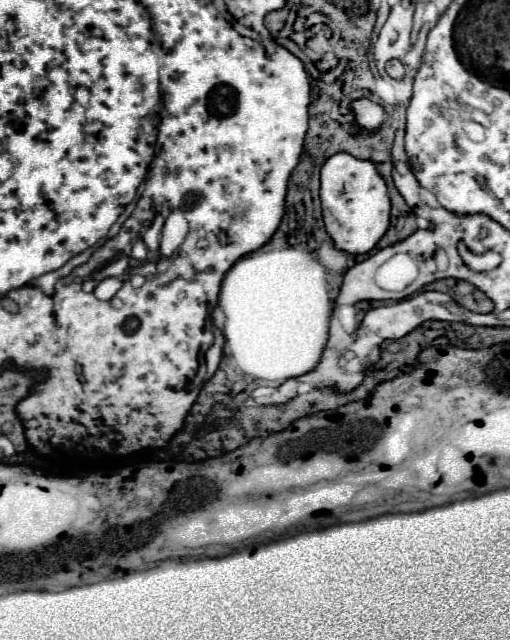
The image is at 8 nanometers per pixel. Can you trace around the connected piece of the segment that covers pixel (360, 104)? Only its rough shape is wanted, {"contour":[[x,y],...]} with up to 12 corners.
{"contour":[[368,99],[352,103],[356,123],[376,129],[384,123],[384,109]]}

